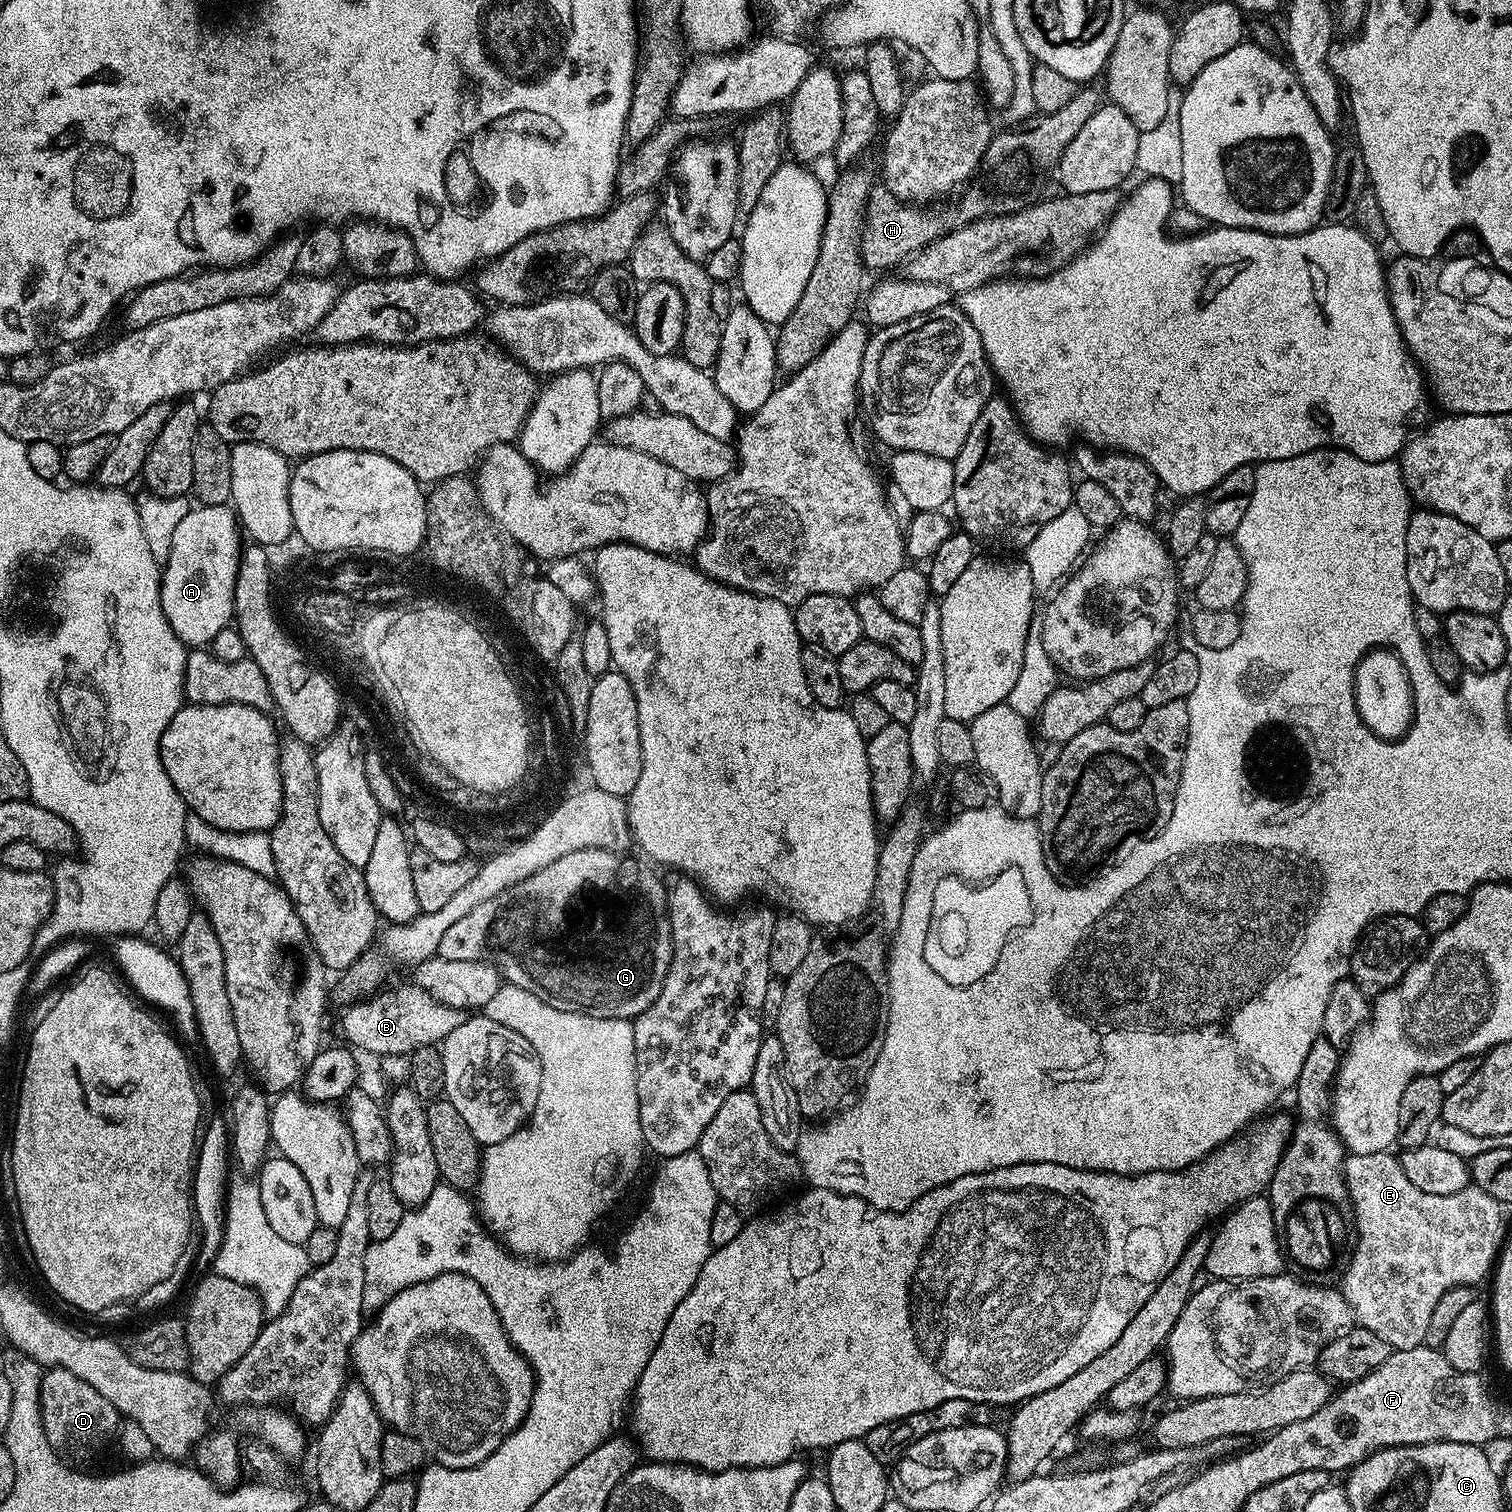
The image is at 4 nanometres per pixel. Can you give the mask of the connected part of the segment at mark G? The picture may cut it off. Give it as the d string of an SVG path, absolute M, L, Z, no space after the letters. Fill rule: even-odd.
M587 848L586 850L574 850L566 854L566 858L558 858L558 862L550 862L542 870L530 874L524 882L518 882L498 898L490 898L490 902L482 902L482 906L474 906L470 914L463 916L459 922L454 922L446 934L442 934L440 951L442 958L450 962L478 962L486 960L489 964L495 964L500 970L501 977L507 983L518 986L522 990L530 990L542 1002L554 1006L554 1010L566 1010L567 1012L581 1012L594 1018L618 1018L619 1020L635 1020L637 1016L648 1009L658 998L658 994L664 985L664 979L668 973L668 967L672 961L672 931L668 921L668 906L666 903L665 885L660 885L660 880L647 868L647 863L639 864L634 857L629 854L611 852L601 848Z

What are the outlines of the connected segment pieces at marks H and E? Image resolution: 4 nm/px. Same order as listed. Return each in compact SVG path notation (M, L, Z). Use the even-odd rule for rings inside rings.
M1096 86L1081 87L1074 98L1062 106L1062 110L1033 115L1026 126L1012 126L1009 132L997 131L980 159L978 178L959 193L960 201L949 208L917 206L897 198L883 182L873 183L864 211L864 226L860 229L860 257L865 269L903 265L908 257L964 224L984 216L1010 215L1031 204L1035 192L1040 188L1032 156L1040 156L1044 164L1059 165L1060 156L1066 150L1070 138L1074 138L1074 134L1086 126L1086 118L1090 118L1090 114L1097 112L1101 106L1101 89L1092 87Z
M1391 1151L1379 1152L1378 1154L1358 1154L1349 1155L1344 1161L1344 1181L1350 1194L1352 1209L1356 1215L1356 1249L1352 1251L1352 1261L1348 1263L1348 1269L1342 1277L1342 1291L1346 1302L1352 1307L1352 1315L1355 1323L1366 1330L1374 1330L1378 1338L1383 1338L1393 1350L1402 1348L1421 1347L1426 1338L1426 1326L1429 1325L1430 1316L1434 1311L1434 1306L1447 1291L1456 1287L1476 1286L1479 1280L1487 1281L1494 1265L1502 1251L1502 1245L1506 1239L1504 1233L1504 1216L1502 1205L1499 1200L1490 1198L1481 1188L1469 1186L1458 1190L1458 1194L1426 1194L1426 1190L1418 1190L1410 1178L1406 1178L1402 1170L1399 1159Z

